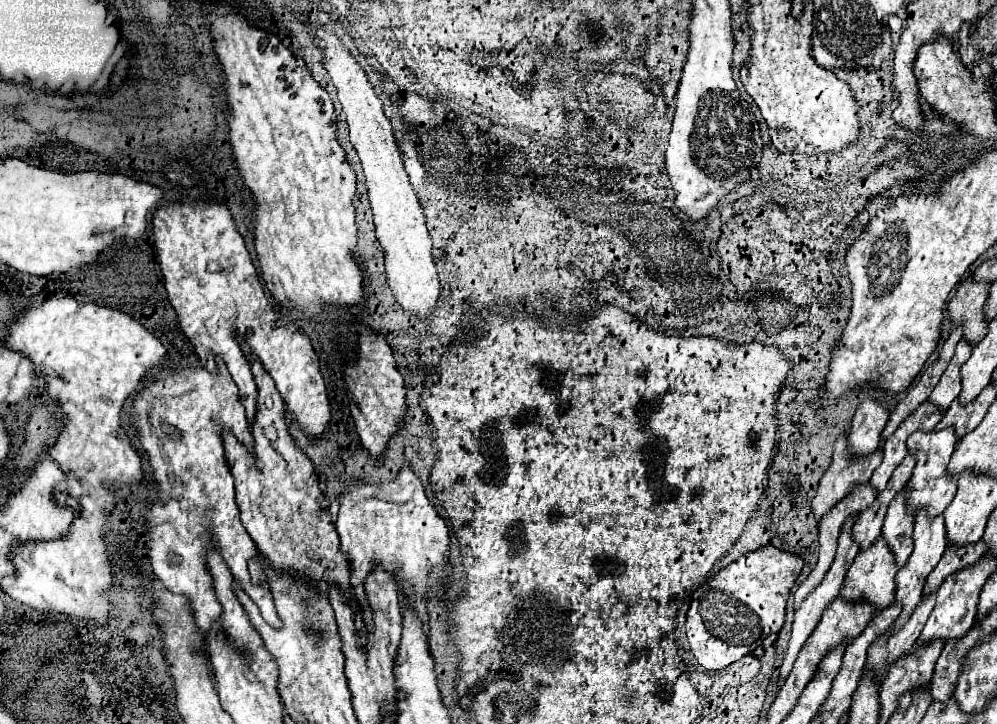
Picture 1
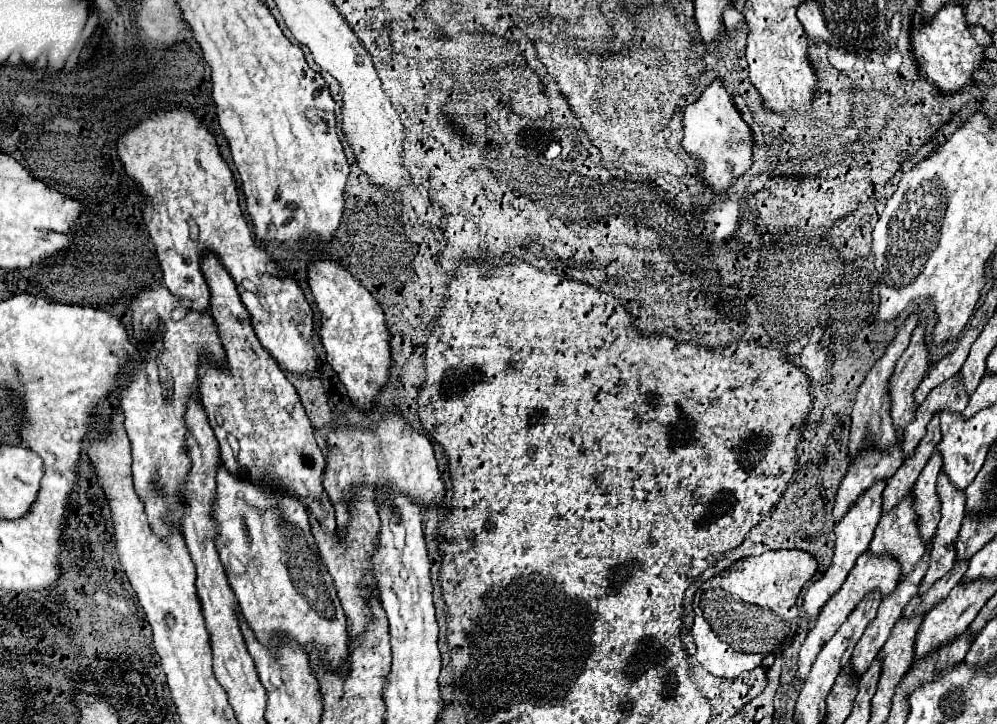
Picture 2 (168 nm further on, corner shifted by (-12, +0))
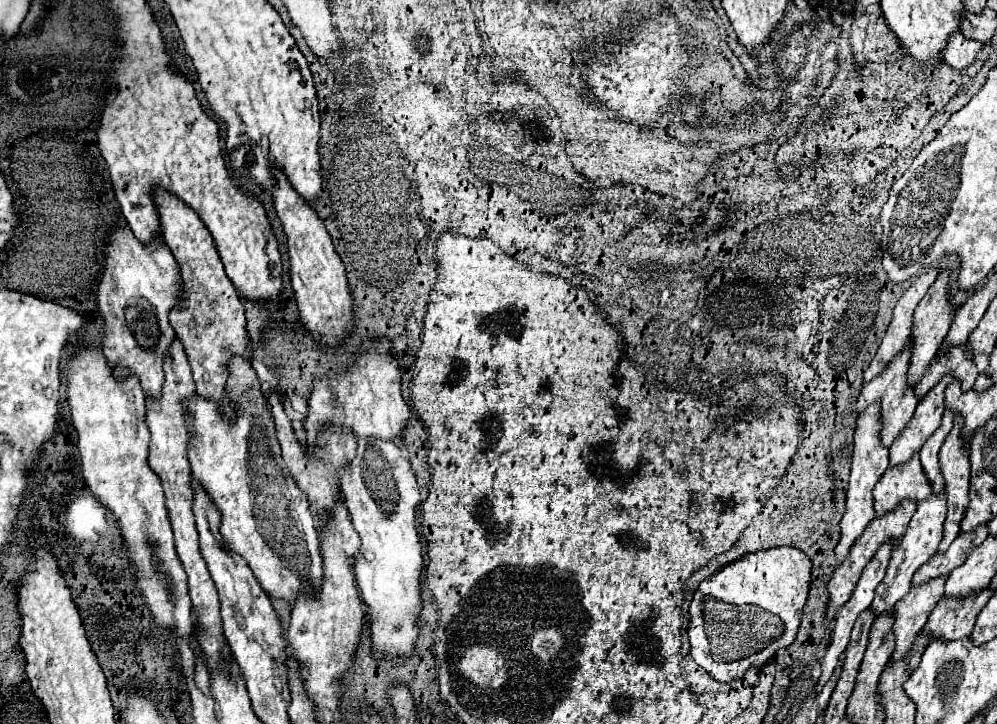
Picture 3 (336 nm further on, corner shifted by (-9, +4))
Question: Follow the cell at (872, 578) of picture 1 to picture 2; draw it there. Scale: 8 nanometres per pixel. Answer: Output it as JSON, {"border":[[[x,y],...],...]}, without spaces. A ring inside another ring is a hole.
{"border":[[[911,494],[889,514],[881,516],[873,542],[869,544],[869,554],[895,558],[901,564],[901,580],[915,570],[915,564],[925,554],[925,544],[921,542],[919,530],[915,526]]]}

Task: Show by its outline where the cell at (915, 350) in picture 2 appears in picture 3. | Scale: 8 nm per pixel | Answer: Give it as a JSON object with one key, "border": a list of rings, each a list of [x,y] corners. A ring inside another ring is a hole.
{"border":[[[942,270],[936,278],[936,282],[930,286],[928,294],[922,298],[922,302],[918,304],[916,312],[914,312],[914,326],[912,326],[912,364],[910,364],[910,372],[908,372],[908,380],[912,386],[916,386],[920,382],[920,378],[924,376],[924,370],[928,366],[928,362],[936,356],[936,350],[940,348],[940,344],[944,342],[952,318],[954,318],[954,308],[950,304],[950,296],[948,296],[948,276],[950,270]]]}

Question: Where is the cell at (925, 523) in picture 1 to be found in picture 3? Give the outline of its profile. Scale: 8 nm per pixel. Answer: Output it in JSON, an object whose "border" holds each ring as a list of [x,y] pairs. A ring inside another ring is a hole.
{"border":[[[956,420],[954,428],[944,440],[944,446],[940,448],[940,470],[946,480],[948,496],[948,518],[944,524],[944,538],[940,542],[940,552],[946,552],[960,532],[960,520],[964,518],[968,508],[970,484],[970,462],[968,454],[964,454],[964,446],[960,446],[960,422]]]}

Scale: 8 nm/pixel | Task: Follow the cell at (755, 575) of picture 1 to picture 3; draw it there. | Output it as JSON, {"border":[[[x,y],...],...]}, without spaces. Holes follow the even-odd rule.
{"border":[[[792,546],[752,552],[720,568],[716,574],[706,578],[694,592],[694,600],[690,604],[692,634],[700,630],[700,602],[704,602],[704,598],[720,598],[720,602],[732,602],[732,606],[760,606],[760,610],[768,610],[768,614],[776,614],[776,618],[784,622],[784,634],[780,634],[780,638],[776,638],[776,642],[772,642],[772,646],[764,650],[764,658],[770,660],[780,648],[786,648],[796,640],[802,608],[810,590],[810,568],[810,558],[802,550]]]}

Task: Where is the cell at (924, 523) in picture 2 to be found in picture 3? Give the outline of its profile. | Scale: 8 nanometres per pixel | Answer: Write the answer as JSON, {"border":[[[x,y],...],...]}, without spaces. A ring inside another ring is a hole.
{"border":[[[946,410],[944,412],[944,418],[942,418],[942,424],[940,428],[926,440],[926,444],[922,446],[920,450],[920,462],[924,466],[924,472],[932,484],[932,490],[934,494],[942,492],[944,490],[944,478],[940,478],[940,464],[938,464],[938,452],[940,452],[940,446],[942,442],[946,440],[948,432],[952,430],[952,410]]]}

